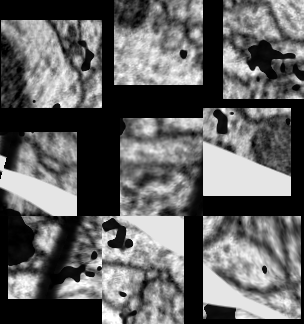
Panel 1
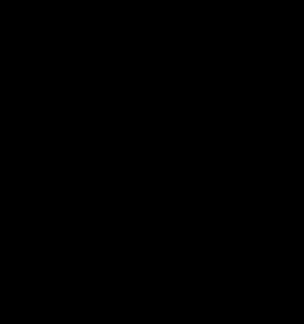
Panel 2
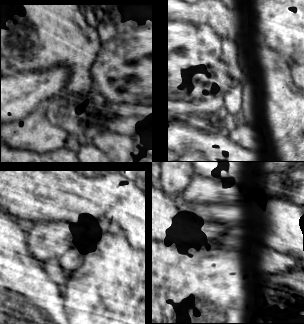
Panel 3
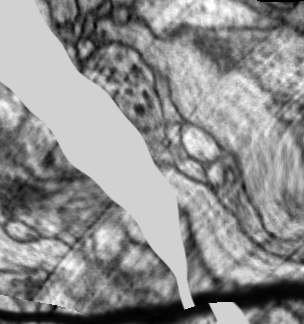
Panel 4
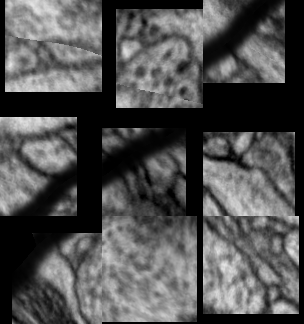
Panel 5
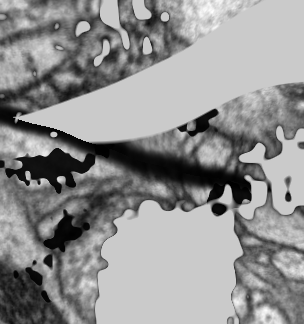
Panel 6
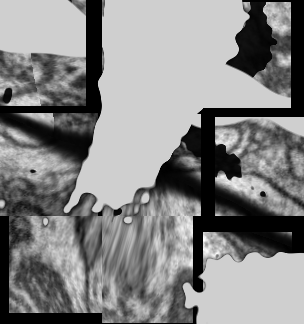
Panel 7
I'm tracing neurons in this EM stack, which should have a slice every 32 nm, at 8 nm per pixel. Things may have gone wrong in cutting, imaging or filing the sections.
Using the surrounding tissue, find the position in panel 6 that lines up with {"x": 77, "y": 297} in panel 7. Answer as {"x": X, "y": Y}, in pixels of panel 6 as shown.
{"x": 48, "y": 281}

